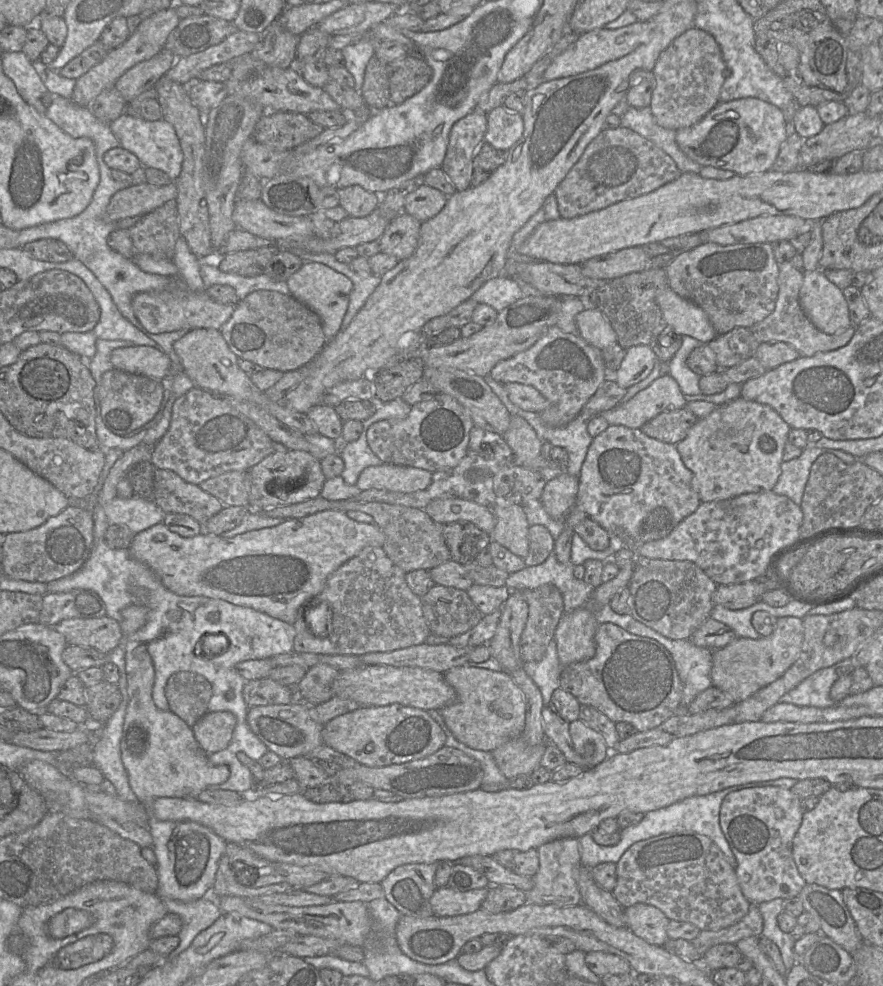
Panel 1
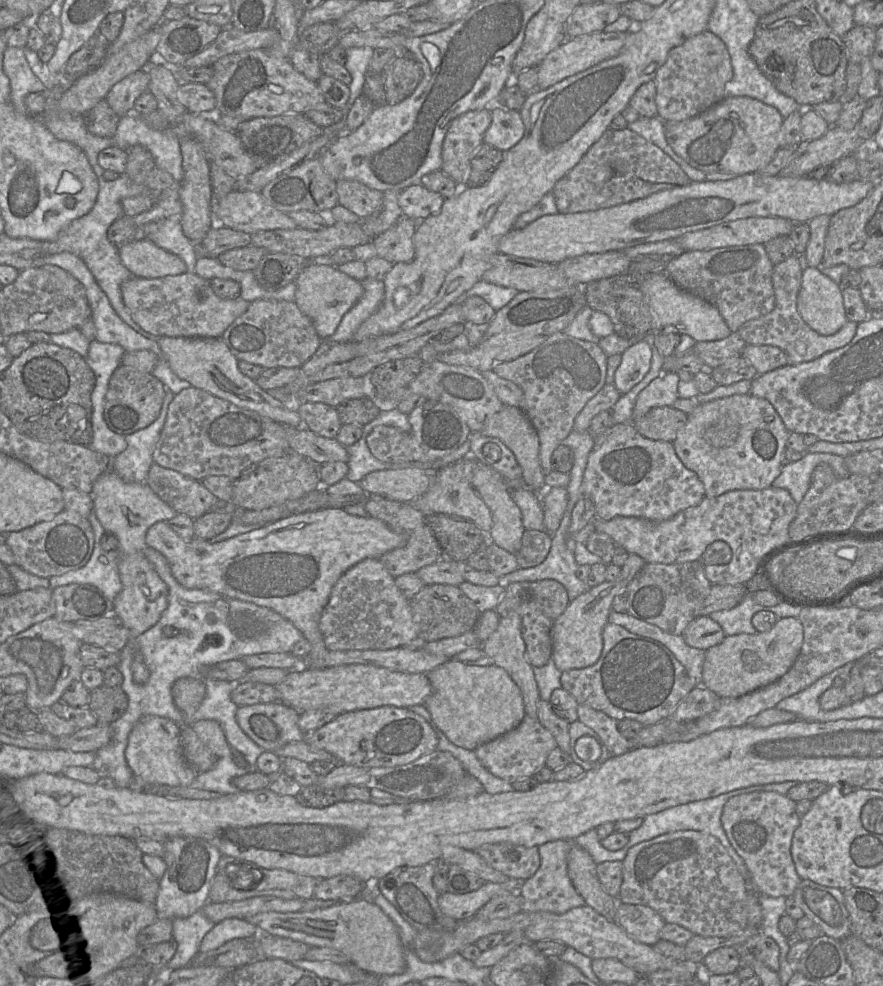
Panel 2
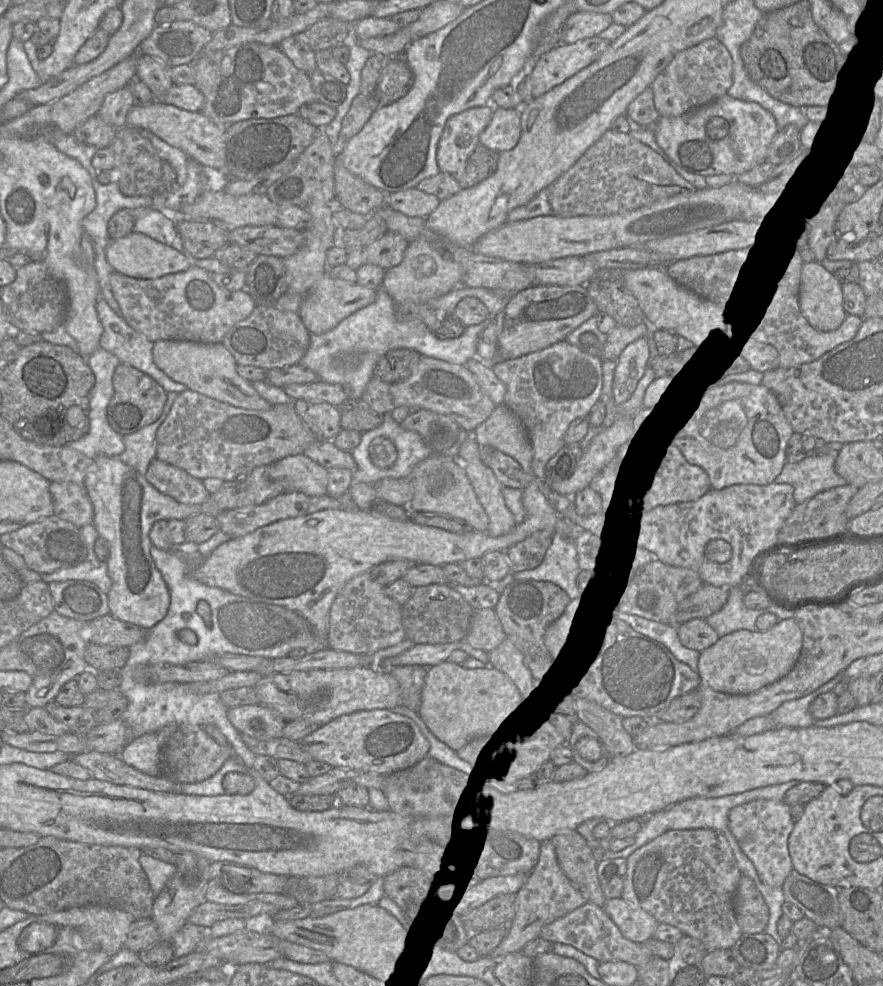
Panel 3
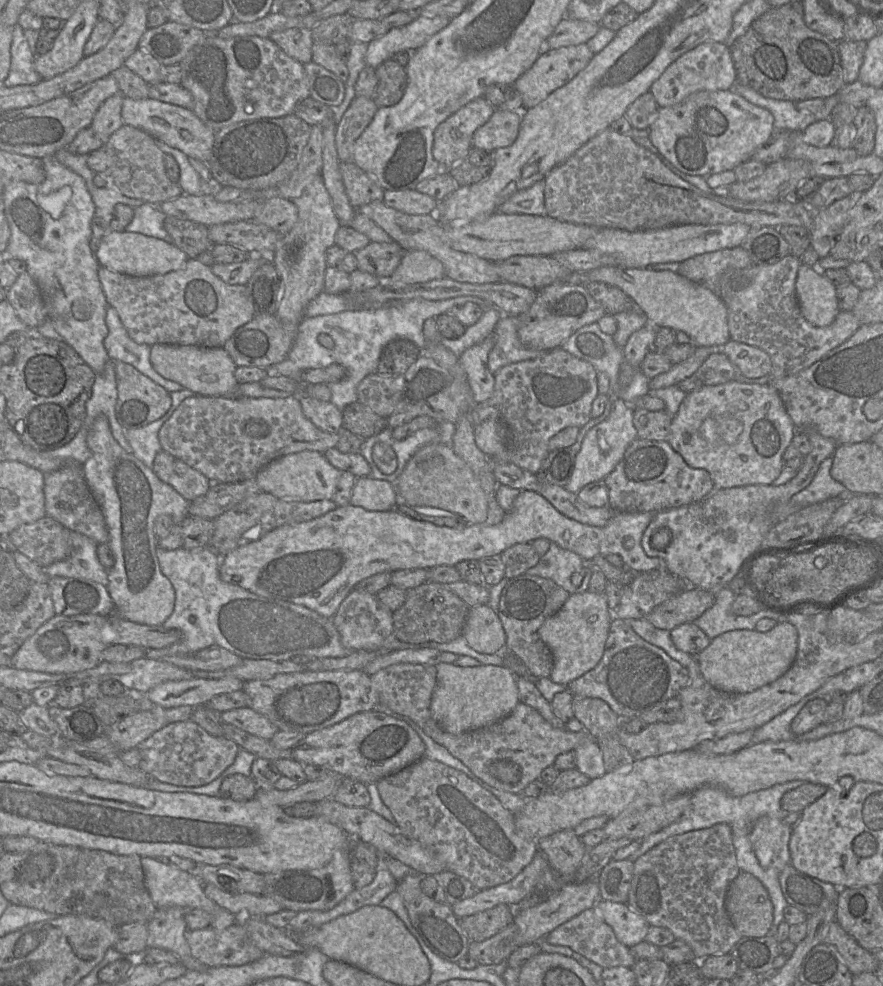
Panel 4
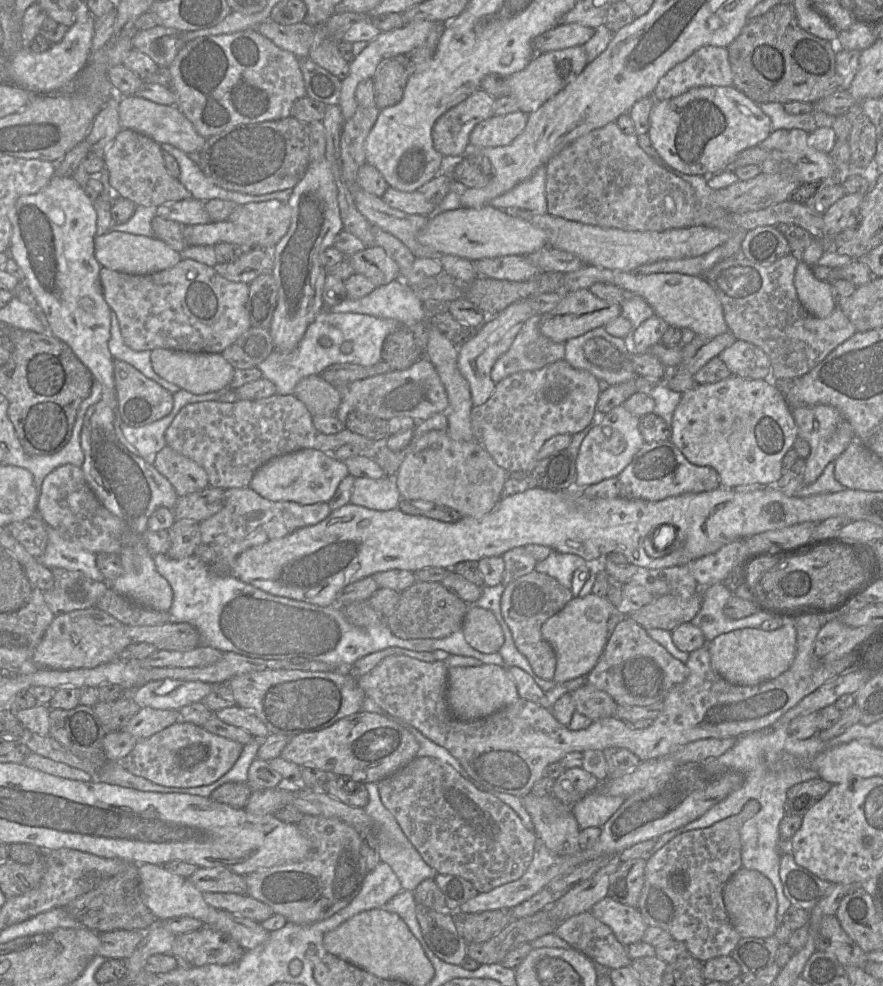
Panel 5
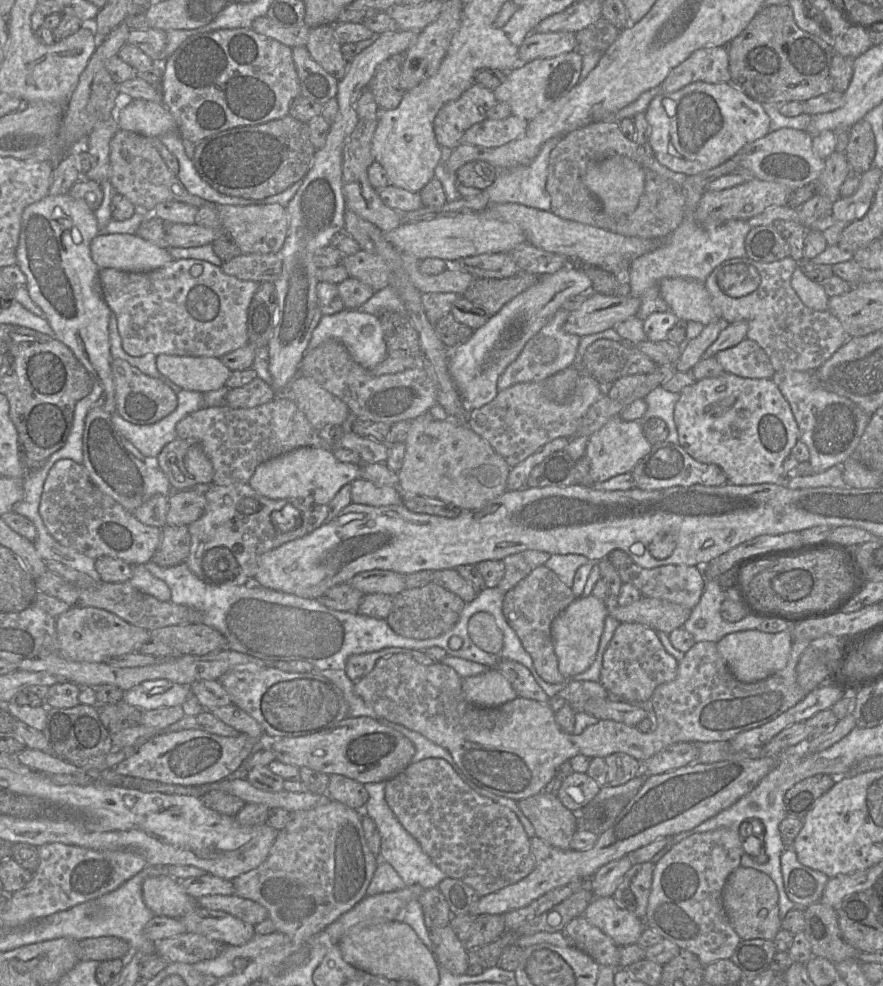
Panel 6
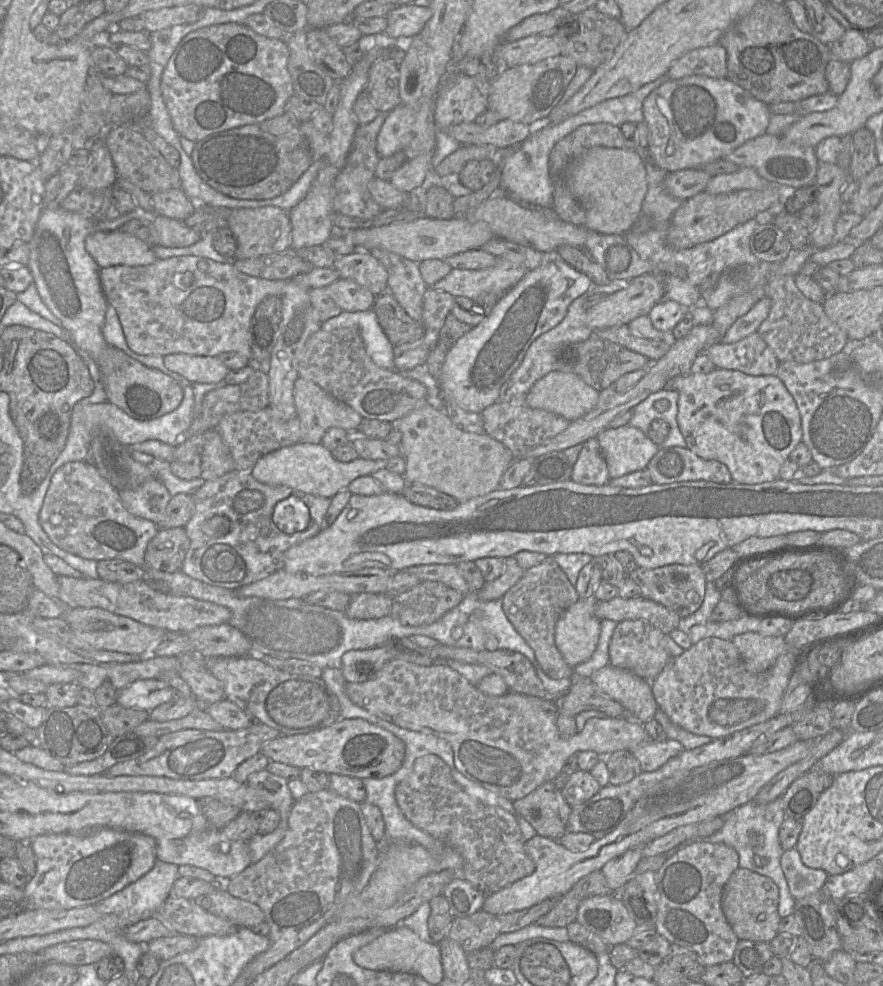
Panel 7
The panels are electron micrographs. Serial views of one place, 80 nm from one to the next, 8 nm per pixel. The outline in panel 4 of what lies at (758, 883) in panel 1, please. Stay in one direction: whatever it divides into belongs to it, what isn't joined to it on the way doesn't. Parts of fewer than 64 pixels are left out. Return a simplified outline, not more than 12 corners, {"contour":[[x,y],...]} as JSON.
{"contour":[[778,817],[754,822],[750,841],[763,868],[790,864],[792,830]]}

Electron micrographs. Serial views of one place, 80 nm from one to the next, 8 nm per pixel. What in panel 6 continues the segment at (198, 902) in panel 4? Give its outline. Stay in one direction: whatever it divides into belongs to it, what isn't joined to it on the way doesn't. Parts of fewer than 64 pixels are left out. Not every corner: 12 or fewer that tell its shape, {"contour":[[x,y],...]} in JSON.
{"contour":[[168,874],[144,880],[154,916],[181,918],[198,905]]}

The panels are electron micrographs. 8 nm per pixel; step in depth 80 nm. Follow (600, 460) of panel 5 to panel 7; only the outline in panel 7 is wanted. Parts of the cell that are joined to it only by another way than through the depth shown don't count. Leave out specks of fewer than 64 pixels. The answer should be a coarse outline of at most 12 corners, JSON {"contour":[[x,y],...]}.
{"contour":[[639,428],[596,438],[610,479],[644,470],[660,448]]}

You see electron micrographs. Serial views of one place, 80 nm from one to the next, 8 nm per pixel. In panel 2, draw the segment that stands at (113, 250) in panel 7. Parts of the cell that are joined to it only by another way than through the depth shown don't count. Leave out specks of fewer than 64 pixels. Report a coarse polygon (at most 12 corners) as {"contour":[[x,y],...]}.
{"contour":[[143,237],[120,246],[138,278],[186,272],[180,257]]}

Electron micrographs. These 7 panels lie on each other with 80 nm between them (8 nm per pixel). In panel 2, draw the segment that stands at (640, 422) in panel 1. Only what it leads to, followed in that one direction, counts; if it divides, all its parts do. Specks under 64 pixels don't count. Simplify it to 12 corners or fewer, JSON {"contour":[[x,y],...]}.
{"contour":[[663,372],[637,396],[631,423],[656,407],[671,407],[679,376]]}

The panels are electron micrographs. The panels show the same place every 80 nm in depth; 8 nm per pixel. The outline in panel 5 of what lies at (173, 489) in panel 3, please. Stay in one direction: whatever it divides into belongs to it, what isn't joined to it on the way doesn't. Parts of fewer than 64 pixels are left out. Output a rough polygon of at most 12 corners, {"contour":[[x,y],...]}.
{"contour":[[169,446],[154,467],[178,496],[209,487],[204,468]]}

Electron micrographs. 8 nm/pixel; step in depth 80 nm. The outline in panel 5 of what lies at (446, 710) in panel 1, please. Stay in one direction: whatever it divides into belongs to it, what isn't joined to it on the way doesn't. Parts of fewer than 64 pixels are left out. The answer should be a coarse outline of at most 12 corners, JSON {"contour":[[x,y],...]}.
{"contour":[[505,666],[448,667],[447,704],[463,721],[519,699]]}

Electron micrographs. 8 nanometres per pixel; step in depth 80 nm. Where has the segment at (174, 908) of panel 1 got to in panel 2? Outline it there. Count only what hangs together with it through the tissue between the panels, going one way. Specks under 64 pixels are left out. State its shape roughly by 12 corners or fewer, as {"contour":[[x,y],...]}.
{"contour":[[201,911],[173,919],[177,950],[164,968],[188,966],[215,926]]}

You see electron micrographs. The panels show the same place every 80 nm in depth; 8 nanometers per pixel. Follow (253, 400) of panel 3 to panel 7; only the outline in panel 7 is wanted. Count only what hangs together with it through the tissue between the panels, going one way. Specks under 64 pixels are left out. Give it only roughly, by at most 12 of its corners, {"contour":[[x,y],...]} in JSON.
{"contour":[[169,354],[165,366],[192,383],[222,382],[217,356]]}

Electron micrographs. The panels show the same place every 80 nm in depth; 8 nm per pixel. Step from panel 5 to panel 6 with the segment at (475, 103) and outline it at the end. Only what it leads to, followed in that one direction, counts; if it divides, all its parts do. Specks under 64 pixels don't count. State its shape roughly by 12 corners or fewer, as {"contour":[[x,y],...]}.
{"contour":[[474,83],[434,118],[438,144],[454,150],[487,118],[494,92]]}

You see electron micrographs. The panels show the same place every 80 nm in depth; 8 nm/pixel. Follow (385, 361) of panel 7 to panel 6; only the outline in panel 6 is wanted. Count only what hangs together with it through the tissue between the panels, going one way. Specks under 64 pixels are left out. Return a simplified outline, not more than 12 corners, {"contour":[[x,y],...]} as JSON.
{"contour":[[322,315],[308,349],[336,339],[372,369],[388,356],[378,316]]}

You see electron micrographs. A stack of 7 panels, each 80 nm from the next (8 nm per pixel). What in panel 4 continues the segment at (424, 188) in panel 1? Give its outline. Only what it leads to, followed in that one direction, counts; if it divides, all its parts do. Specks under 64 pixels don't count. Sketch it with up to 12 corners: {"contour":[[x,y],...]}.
{"contour":[[415,189],[384,190],[383,202],[410,215],[433,215],[438,201]]}

